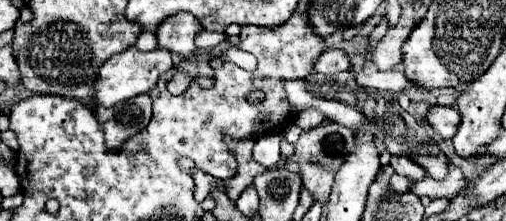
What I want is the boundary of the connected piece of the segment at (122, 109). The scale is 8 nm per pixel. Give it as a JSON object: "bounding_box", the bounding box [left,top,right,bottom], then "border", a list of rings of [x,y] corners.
{"bounding_box":[96,95,152,149],"border":[[[138,95],[118,107],[96,107],[96,115],[104,127],[108,147],[116,149],[148,125],[152,119],[152,101],[148,95]]]}

